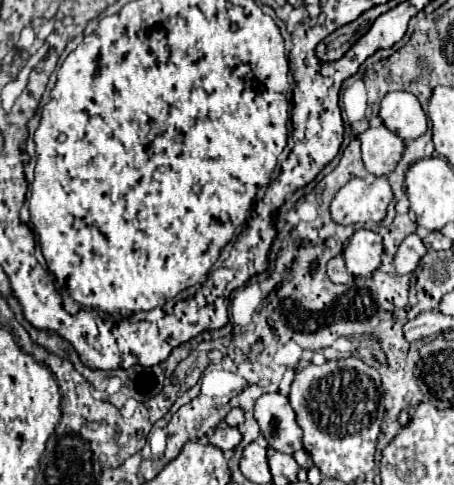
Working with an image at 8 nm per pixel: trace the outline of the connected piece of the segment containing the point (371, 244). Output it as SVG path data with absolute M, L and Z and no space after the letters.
M362 228L350 238L350 244L346 246L342 256L346 260L346 268L350 274L370 278L374 270L380 266L382 254L384 254L382 236Z

